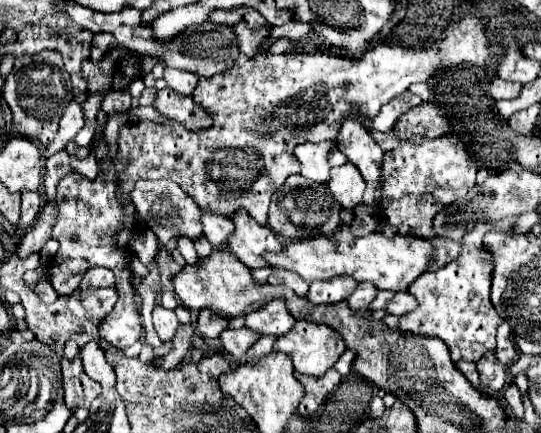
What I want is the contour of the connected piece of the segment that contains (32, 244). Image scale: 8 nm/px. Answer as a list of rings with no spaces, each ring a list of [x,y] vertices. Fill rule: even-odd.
[[[46,204],[44,210],[40,212],[40,216],[36,218],[36,222],[32,224],[32,230],[26,230],[26,234],[22,236],[22,240],[16,248],[16,254],[20,258],[26,258],[32,252],[40,252],[50,240],[50,232],[52,232],[54,222],[56,222],[56,206]]]

